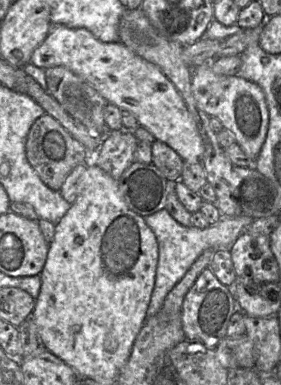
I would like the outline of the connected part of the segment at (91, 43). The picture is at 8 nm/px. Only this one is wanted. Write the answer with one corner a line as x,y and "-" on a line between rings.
54,25
43,43
34,50
31,63
44,70
58,66
69,69
90,84
109,104
130,111
140,126
147,129
155,139
174,149
183,161
202,164
204,144
196,122
180,93
157,65
136,55
120,41
103,42
87,29

